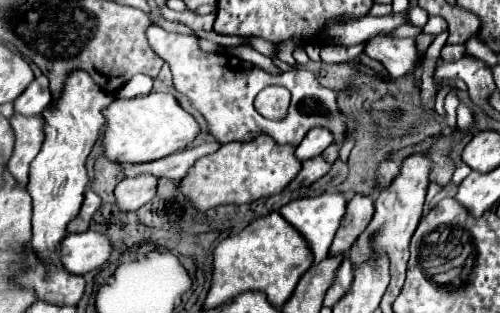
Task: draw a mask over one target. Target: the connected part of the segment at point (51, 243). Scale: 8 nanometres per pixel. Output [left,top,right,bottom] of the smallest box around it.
[28,70,114,262]

